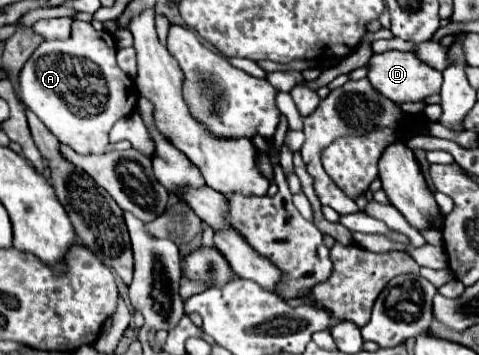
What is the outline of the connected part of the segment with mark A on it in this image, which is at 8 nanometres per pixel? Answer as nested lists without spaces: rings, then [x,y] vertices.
[[[73,20],[73,32],[67,40],[45,40],[31,54],[19,74],[19,96],[29,106],[41,122],[57,136],[59,142],[69,144],[79,154],[105,152],[109,146],[109,130],[113,124],[129,114],[133,114],[139,100],[139,92],[133,80],[115,62],[117,46],[107,30],[95,30],[91,22]]]

